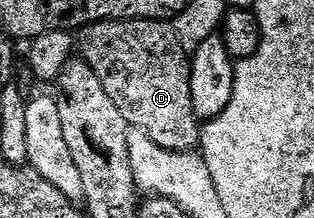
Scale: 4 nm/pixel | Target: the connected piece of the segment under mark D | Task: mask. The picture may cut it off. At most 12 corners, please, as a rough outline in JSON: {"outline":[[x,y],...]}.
{"outline":[[172,23],[82,27],[93,68],[128,127],[194,151],[189,55]]}

